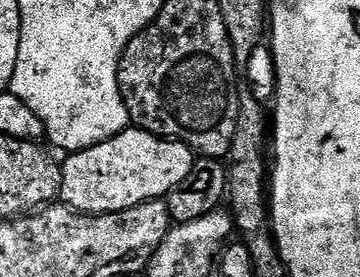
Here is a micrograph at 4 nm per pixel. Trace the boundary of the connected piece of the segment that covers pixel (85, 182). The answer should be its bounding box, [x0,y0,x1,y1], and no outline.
[62,127,197,213]

